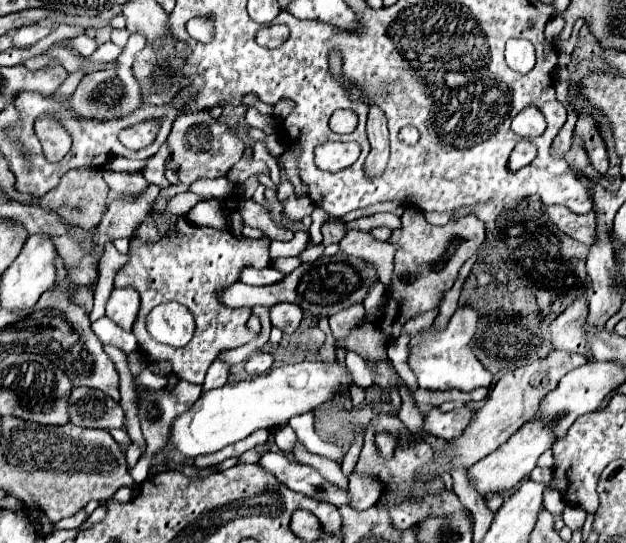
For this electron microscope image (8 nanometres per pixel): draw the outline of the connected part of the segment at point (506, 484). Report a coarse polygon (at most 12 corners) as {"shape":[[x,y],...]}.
{"shape":[[528,421],[468,469],[482,495],[508,491],[552,449],[554,433]]}

